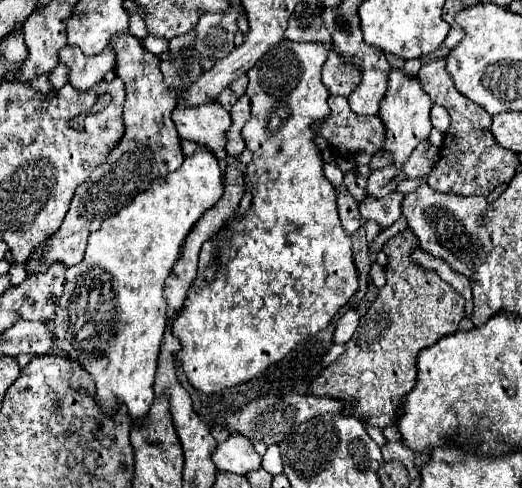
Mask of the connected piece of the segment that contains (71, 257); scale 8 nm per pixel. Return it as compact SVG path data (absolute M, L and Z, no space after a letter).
M129 32L113 36L109 40L109 46L117 56L115 74L125 82L127 90L123 110L125 134L119 144L109 152L105 162L81 186L77 186L61 226L45 240L47 246L43 248L43 244L39 244L31 250L27 258L27 274L45 272L55 262L67 268L81 262L87 248L87 236L93 230L99 230L103 220L109 218L113 210L119 212L135 198L135 194L143 192L155 178L177 170L183 162L181 140L171 120L171 112L177 104L177 92L171 92L165 86L157 56L145 52L145 48L139 44L139 38L131 36Z

